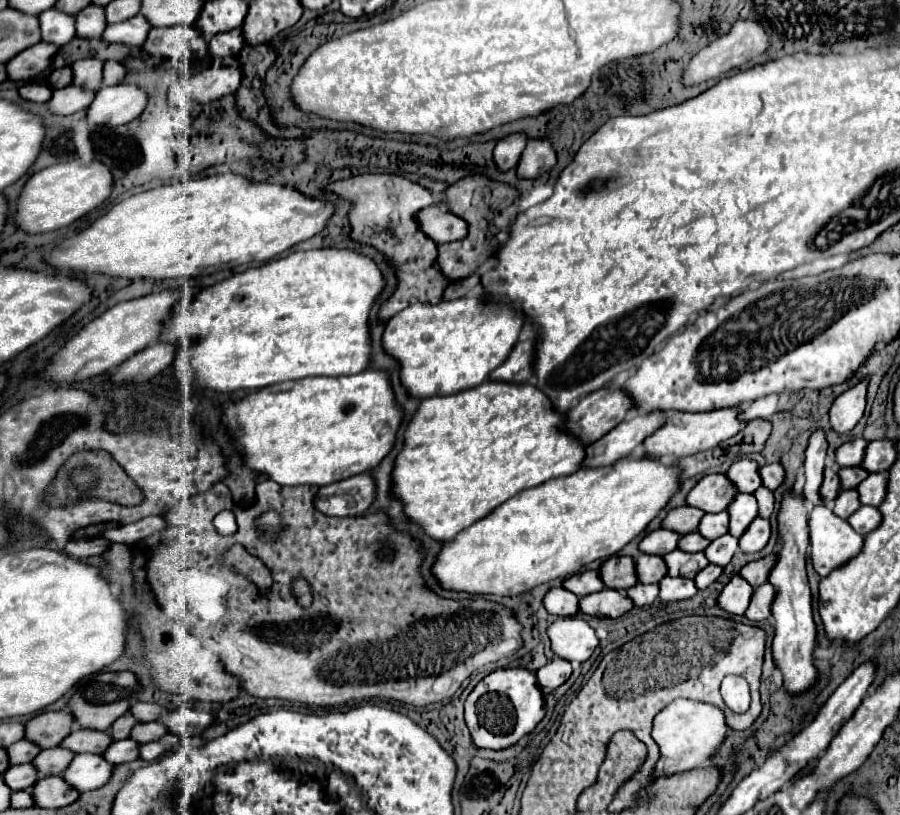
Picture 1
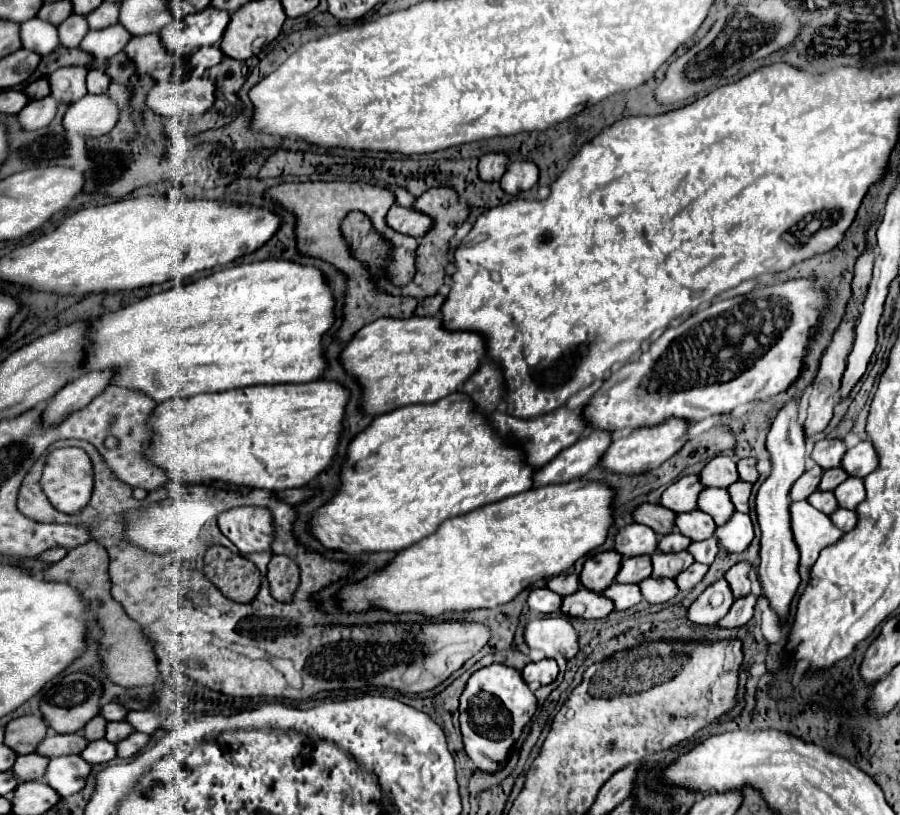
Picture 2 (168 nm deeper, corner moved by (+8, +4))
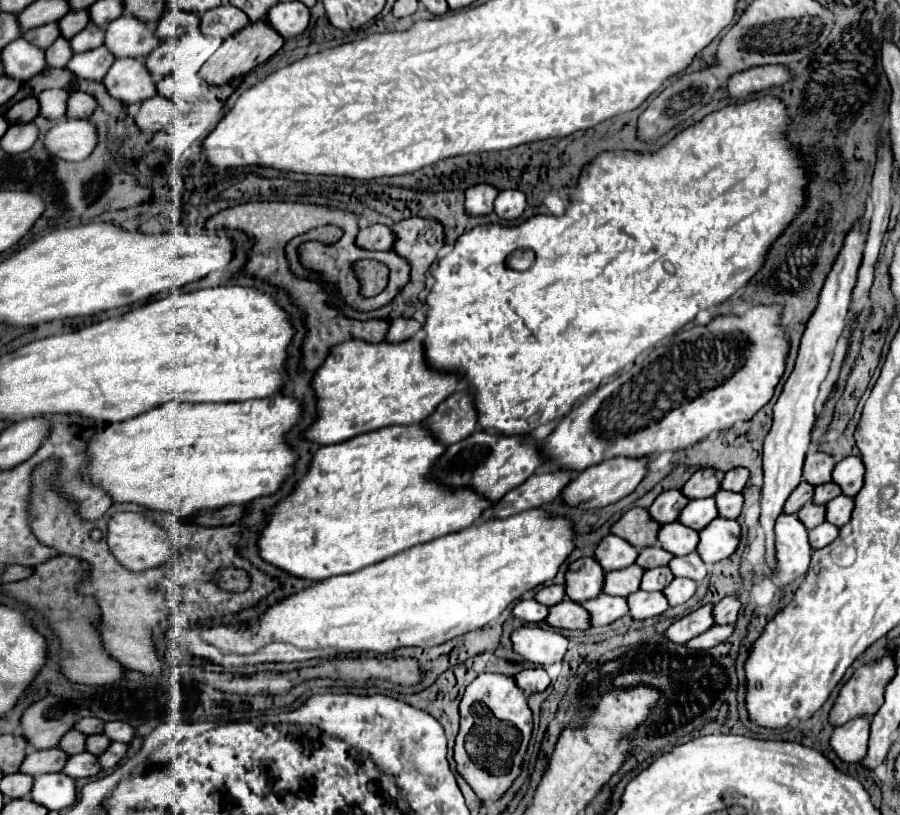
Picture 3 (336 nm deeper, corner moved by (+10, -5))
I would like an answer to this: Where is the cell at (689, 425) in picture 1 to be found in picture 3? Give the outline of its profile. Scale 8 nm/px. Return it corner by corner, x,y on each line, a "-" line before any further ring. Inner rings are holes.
613,458
609,462
601,462
597,466
591,466
589,470
583,470
577,478
571,478
571,482
561,492
561,500
567,506
575,506
579,510
595,510
605,508
627,494
631,494
637,484
645,478
649,460
631,460
631,458

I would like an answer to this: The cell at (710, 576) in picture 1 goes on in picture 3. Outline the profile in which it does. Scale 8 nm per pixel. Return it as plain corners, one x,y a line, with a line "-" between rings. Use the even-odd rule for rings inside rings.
675,578
663,590
663,594
665,594
669,606
679,606
679,604
685,604
695,594
695,588
697,588
697,584
691,582
689,578

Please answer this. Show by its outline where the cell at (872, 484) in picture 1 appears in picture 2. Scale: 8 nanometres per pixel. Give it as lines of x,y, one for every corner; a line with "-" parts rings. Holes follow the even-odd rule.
849,477
849,479
843,481
833,493
835,493
837,501
839,501
839,507
855,509
855,507
865,499
865,485
863,485
863,479

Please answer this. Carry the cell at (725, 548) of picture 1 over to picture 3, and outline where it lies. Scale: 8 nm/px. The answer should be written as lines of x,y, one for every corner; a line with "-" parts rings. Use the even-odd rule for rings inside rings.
697,552
687,554
687,556
679,556
673,558
669,564
669,570
673,572
675,578
691,578
695,582
701,582
707,576
707,566
705,562
699,558

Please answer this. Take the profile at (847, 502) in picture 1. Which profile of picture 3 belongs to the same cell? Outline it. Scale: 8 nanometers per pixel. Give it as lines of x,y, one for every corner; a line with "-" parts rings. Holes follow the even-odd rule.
805,504
805,506
797,512
797,518
801,518
801,522
811,530
811,528
819,526
821,522
825,522
825,506

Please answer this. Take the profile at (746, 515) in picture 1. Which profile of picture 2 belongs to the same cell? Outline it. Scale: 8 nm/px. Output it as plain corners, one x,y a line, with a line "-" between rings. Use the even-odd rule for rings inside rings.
703,489
699,495
699,509
709,513
717,525
725,525
731,519
731,513
735,513
727,489

